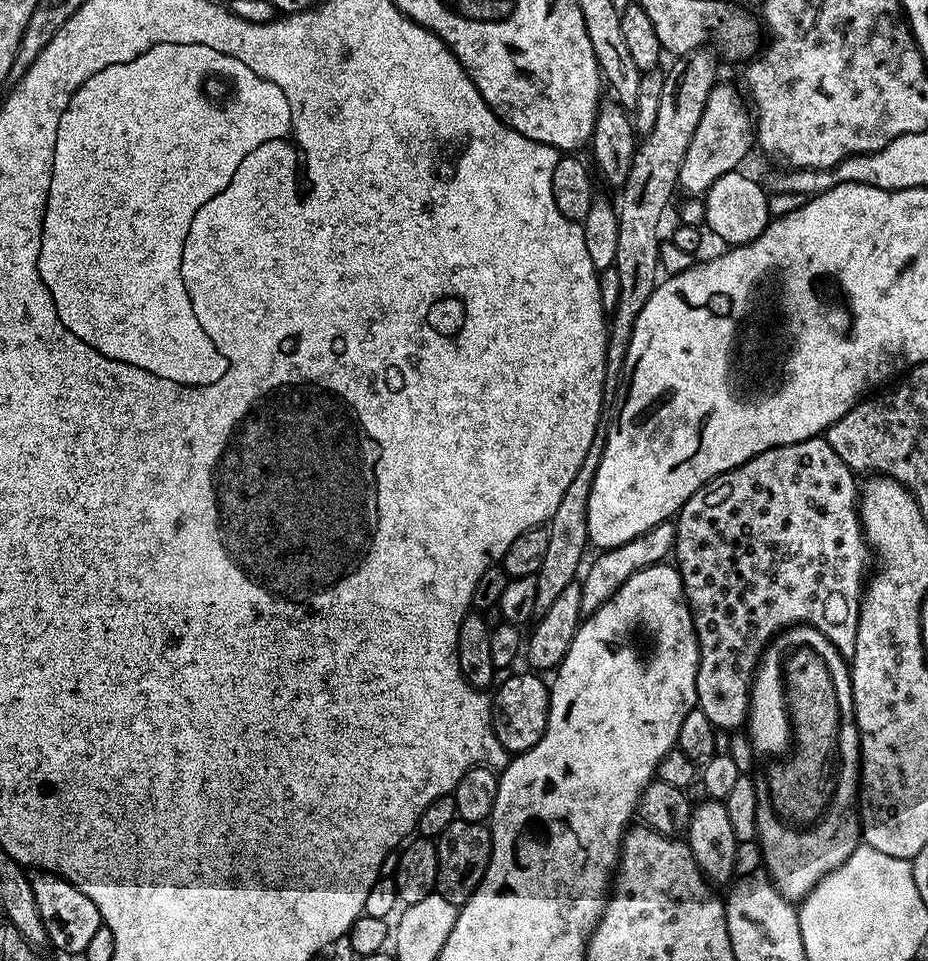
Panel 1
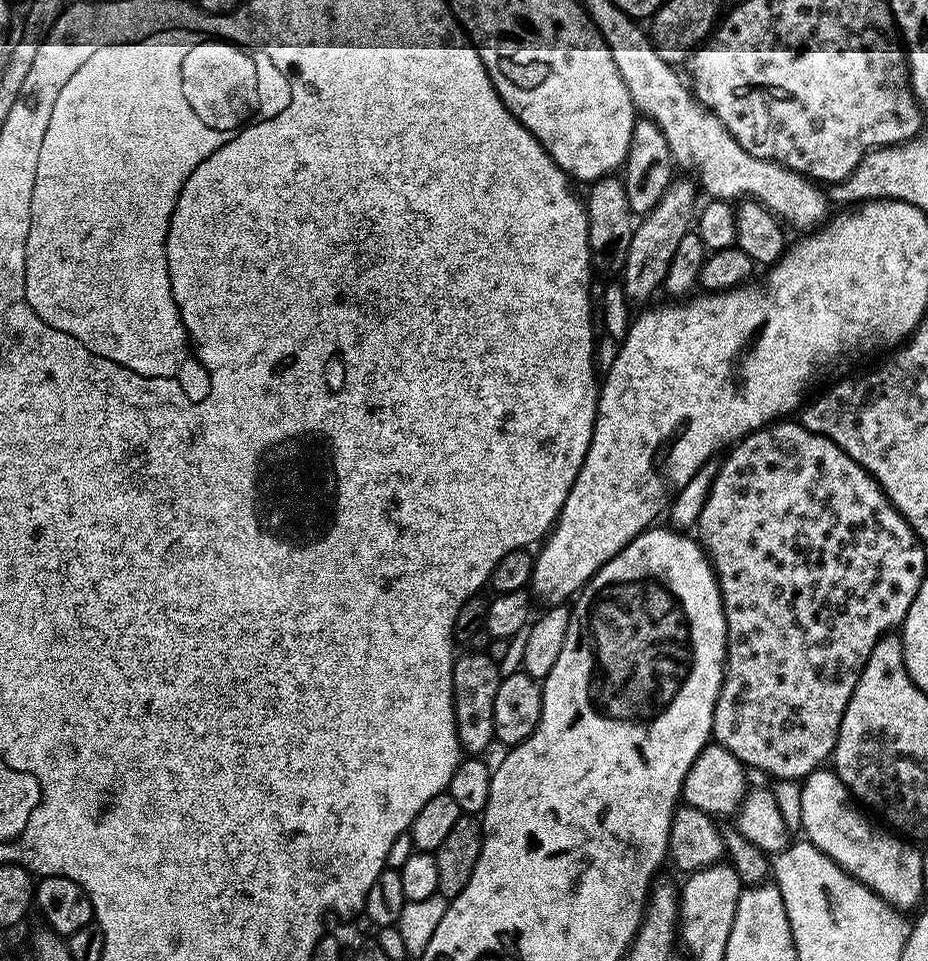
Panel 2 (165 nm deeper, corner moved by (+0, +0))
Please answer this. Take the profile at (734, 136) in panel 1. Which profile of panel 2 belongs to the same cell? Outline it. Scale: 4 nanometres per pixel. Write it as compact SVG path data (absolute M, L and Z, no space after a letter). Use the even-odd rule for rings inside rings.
M673 179L666 194L662 194L662 202L658 202L658 206L654 206L654 210L650 210L635 225L633 238L630 239L630 250L622 269L622 285L629 301L648 300L664 287L666 270L670 270L670 258L674 258L682 238L686 238L686 234L693 227L694 213L698 208L697 185L691 179L688 180Z

